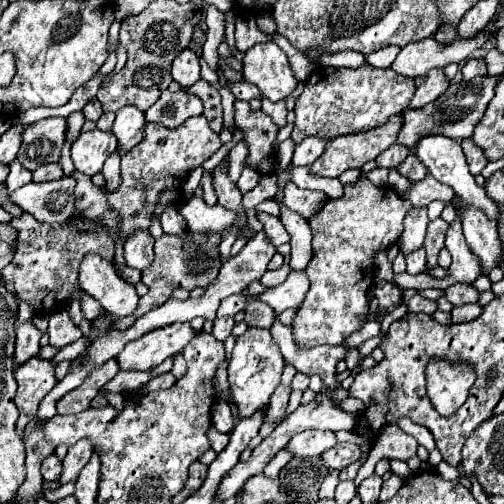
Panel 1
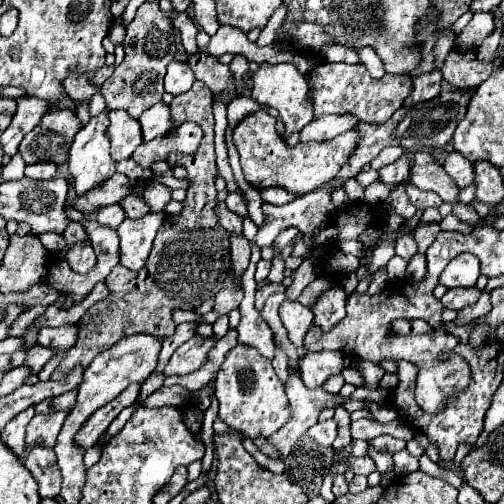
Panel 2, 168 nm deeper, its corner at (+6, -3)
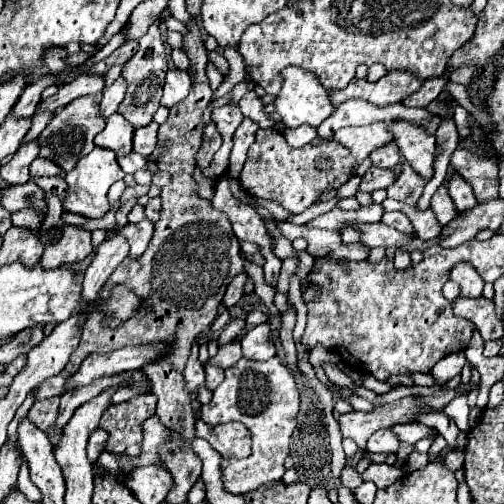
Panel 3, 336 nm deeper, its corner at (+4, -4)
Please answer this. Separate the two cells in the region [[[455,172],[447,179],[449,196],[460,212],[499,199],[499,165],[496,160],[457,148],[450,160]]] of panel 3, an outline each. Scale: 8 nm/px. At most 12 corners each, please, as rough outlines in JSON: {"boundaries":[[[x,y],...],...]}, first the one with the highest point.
{"boundaries":[[[457,148],[450,165],[478,204],[500,198],[496,160]],[[454,172],[446,186],[460,212],[478,204],[472,186]]]}

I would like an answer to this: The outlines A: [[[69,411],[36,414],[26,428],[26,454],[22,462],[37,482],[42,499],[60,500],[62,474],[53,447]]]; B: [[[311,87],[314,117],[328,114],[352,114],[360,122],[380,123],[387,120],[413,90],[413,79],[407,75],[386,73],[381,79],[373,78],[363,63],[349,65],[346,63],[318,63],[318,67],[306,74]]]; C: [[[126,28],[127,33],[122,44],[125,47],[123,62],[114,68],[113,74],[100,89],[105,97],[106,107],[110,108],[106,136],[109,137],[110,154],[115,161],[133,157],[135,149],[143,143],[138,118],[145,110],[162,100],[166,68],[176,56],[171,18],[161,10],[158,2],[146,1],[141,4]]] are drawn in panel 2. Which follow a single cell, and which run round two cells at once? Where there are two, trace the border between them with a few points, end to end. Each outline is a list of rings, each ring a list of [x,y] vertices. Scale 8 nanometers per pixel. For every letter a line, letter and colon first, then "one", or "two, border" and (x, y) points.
A: two, border (52, 449), (36, 444), (26, 451)
B: one
C: two, border (110, 111), (112, 109), (124, 109), (137, 119)

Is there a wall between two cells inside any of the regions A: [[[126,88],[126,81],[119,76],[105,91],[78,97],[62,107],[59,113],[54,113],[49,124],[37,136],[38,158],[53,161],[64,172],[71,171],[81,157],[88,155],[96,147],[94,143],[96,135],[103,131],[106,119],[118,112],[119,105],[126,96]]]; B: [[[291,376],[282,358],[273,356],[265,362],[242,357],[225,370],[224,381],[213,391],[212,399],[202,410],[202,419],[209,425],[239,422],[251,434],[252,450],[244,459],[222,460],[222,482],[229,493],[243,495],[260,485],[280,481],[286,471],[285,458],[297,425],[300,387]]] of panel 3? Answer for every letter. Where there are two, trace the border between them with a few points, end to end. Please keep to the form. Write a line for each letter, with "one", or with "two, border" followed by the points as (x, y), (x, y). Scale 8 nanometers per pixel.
A: two, border (102, 92), (99, 109), (100, 115), (105, 120)
B: one

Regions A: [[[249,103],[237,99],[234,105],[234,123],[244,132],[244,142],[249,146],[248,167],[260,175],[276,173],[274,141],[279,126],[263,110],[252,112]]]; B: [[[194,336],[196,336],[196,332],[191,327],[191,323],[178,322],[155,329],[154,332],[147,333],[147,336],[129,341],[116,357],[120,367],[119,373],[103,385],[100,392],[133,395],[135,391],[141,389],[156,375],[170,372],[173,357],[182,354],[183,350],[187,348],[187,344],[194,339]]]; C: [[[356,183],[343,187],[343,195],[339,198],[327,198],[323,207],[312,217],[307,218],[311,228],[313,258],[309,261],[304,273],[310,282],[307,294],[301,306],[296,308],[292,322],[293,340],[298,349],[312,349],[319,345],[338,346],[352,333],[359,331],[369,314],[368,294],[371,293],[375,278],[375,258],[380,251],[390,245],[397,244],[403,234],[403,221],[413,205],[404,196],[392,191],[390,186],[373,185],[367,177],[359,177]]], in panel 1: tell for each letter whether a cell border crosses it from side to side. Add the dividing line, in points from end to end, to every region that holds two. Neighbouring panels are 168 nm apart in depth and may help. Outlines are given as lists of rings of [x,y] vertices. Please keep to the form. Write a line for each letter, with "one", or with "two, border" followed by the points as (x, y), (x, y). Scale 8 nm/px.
A: one
B: two, border (172, 357), (168, 356), (157, 366), (149, 370), (120, 370)
C: one

